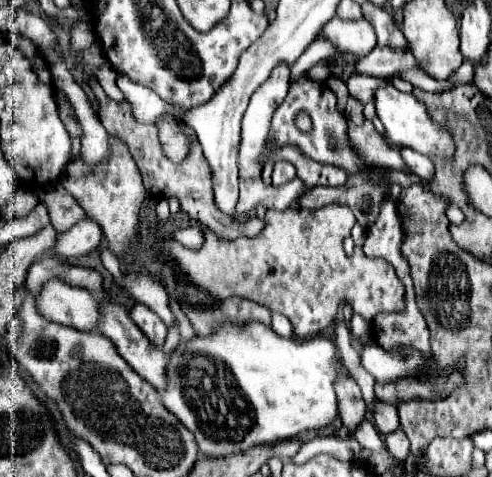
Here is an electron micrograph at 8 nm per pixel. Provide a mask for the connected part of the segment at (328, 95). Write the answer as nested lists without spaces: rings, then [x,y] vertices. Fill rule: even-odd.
[[[307,72],[301,75],[301,78],[291,84],[289,94],[285,98],[285,102],[275,110],[273,116],[273,128],[269,132],[269,138],[277,140],[277,146],[285,146],[285,144],[297,144],[305,156],[321,162],[321,164],[333,164],[333,166],[341,166],[345,168],[349,174],[357,174],[361,170],[365,170],[365,164],[361,162],[361,158],[357,158],[349,144],[347,144],[347,120],[345,116],[337,110],[337,100],[335,94],[331,92],[331,88],[327,84],[319,84],[319,82],[311,82],[307,78]],[[299,112],[307,112],[313,126],[309,132],[301,132],[295,126],[295,118]]]

